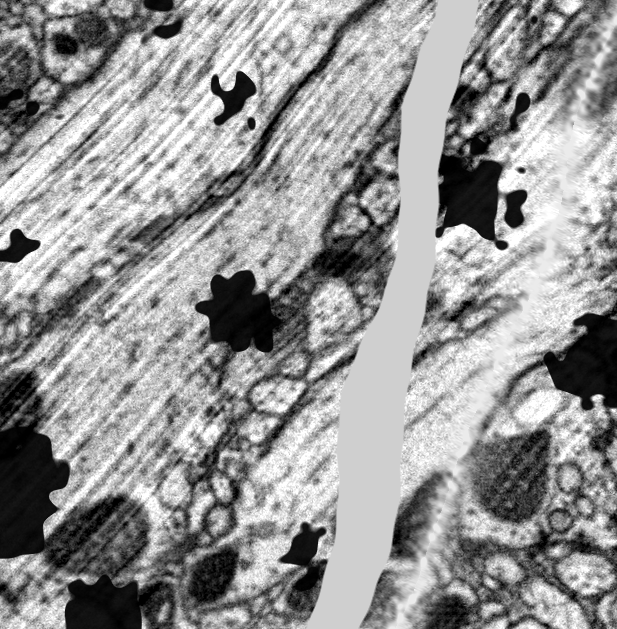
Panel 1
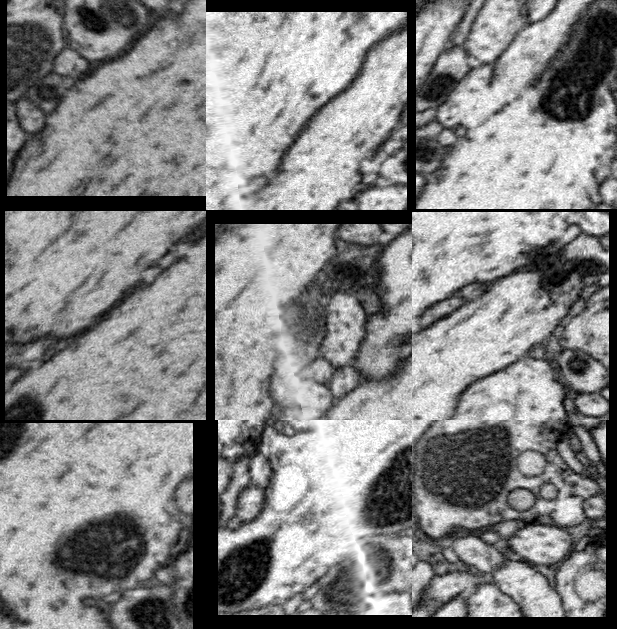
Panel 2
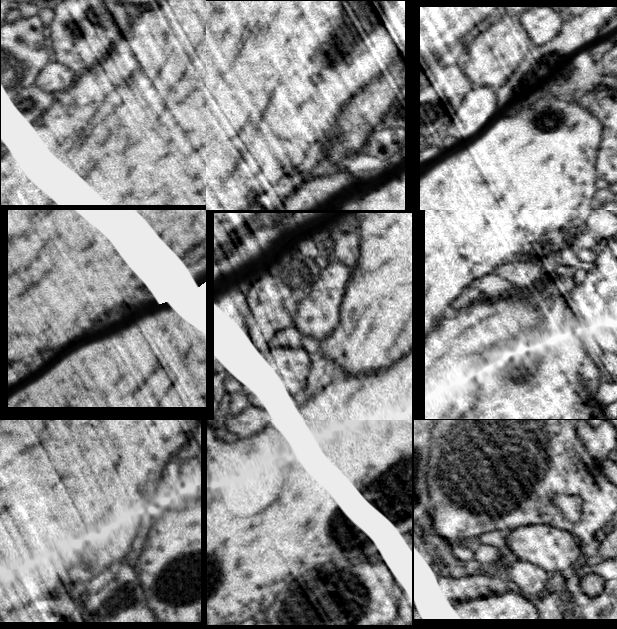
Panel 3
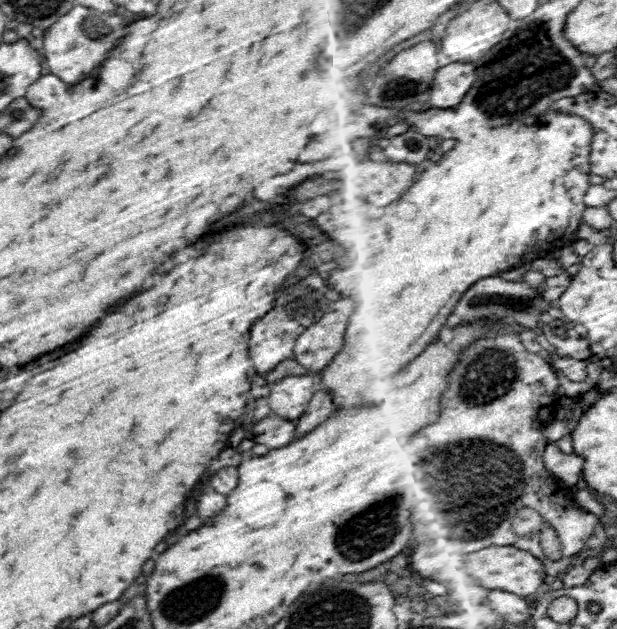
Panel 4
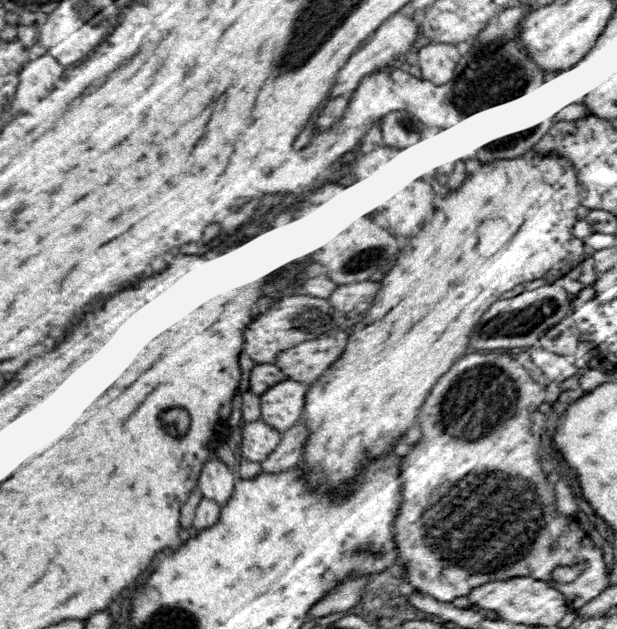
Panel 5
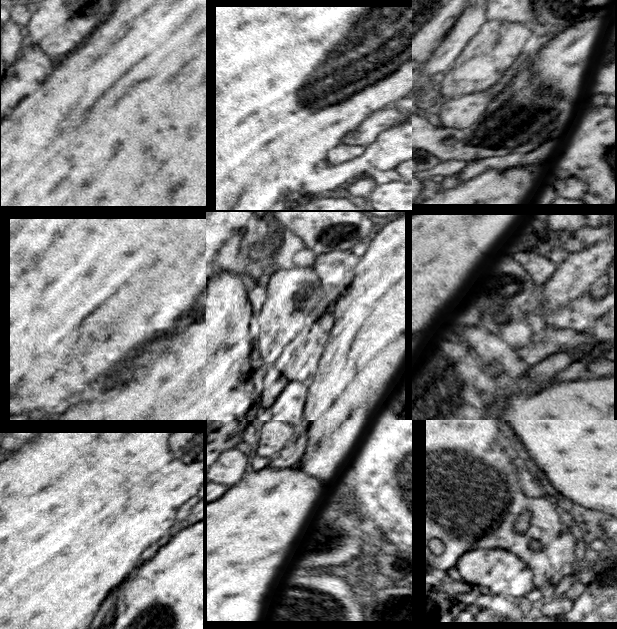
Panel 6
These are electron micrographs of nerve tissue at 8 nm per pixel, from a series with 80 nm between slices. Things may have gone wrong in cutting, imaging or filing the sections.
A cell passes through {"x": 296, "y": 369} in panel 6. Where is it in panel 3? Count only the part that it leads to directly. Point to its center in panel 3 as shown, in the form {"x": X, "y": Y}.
{"x": 317, "y": 316}

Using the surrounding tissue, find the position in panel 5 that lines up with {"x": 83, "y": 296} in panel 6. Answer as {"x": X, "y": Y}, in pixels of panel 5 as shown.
{"x": 50, "y": 262}

